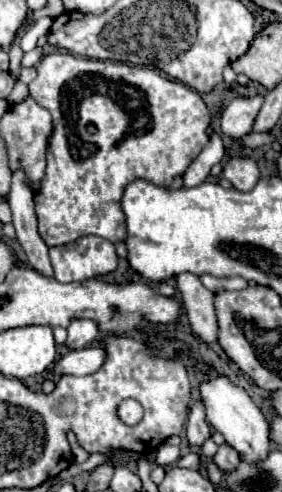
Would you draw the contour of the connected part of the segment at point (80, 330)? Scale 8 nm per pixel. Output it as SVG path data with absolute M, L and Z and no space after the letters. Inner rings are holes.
M76 318L68 326L66 346L70 350L80 350L80 348L86 348L88 344L96 342L98 336L100 336L100 330L96 328L96 322L84 320L84 318Z

